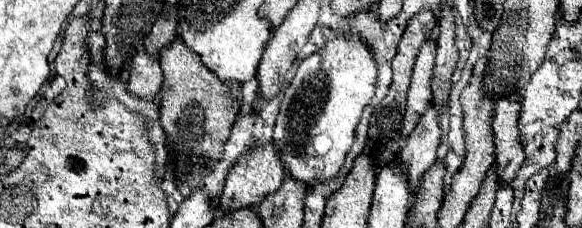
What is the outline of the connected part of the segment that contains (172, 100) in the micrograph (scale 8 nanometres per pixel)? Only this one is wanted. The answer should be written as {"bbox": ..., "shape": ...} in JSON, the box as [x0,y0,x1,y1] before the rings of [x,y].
{"bbox":[160,38,242,182],"shape":[[[180,38],[160,52],[160,64],[164,70],[164,84],[160,90],[160,124],[166,132],[168,152],[174,156],[176,180],[184,182],[192,164],[200,156],[210,160],[222,158],[224,142],[230,136],[232,124],[242,106],[242,84],[220,80]]]}

